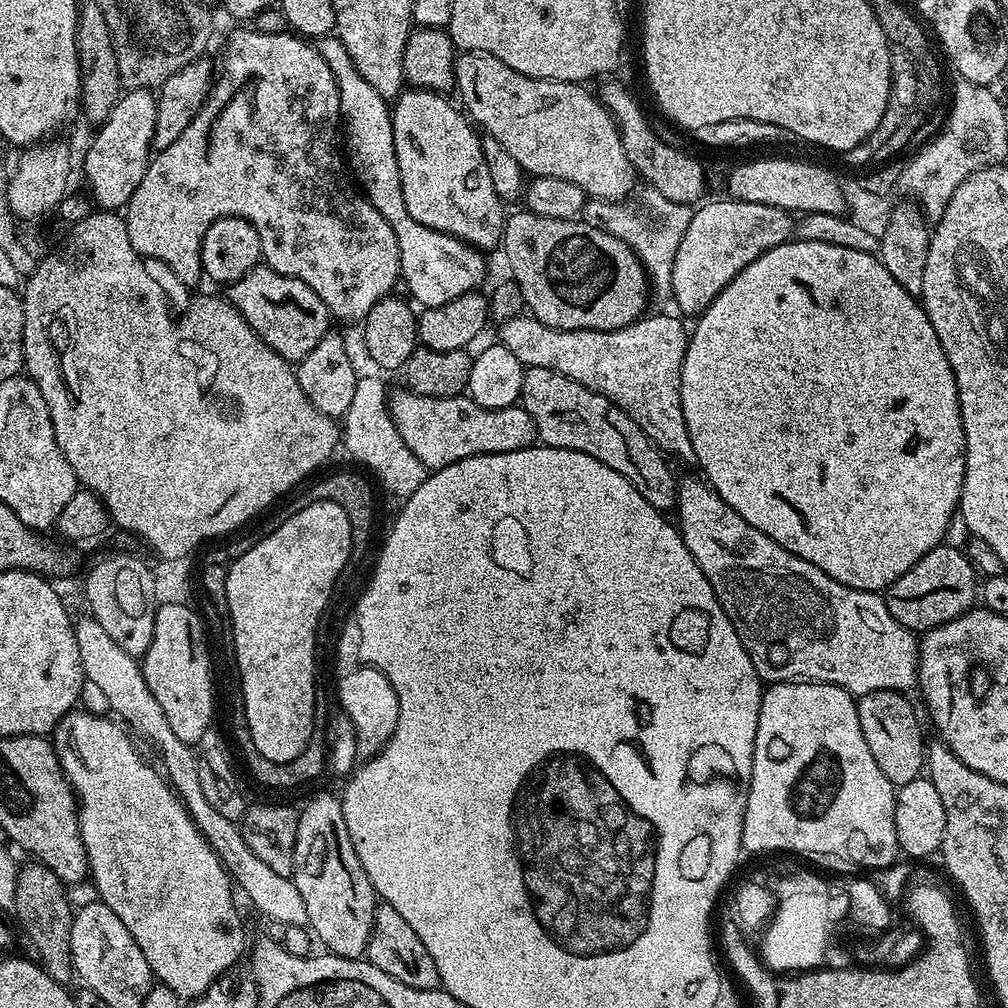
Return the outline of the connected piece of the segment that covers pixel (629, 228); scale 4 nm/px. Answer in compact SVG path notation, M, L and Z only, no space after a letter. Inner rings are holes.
M646 186L618 201L591 197L585 201L580 218L584 224L606 230L626 242L639 257L653 293L666 298L671 295L675 255L686 227L690 224L692 213L693 209L689 205L671 202L658 191Z

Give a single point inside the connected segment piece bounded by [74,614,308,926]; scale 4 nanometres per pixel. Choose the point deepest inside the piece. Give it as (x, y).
(119, 675)

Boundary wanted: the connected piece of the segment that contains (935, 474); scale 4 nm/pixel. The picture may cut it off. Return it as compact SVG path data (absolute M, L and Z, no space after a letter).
M793 238L786 244L771 248L769 252L762 254L754 262L750 262L750 266L742 269L717 294L714 302L710 302L708 309L700 313L695 324L696 329L694 327L691 329L688 349L684 355L682 370L680 371L682 414L686 414L686 430L690 430L690 446L694 446L695 463L700 464L701 470L704 471L702 473L703 479L712 485L712 489L722 498L722 502L726 502L726 506L730 506L730 510L737 512L743 520L750 522L750 526L754 526L754 530L766 534L774 542L778 542L778 546L782 546L793 556L818 566L818 570L830 574L830 578L834 578L840 584L867 592L886 590L902 574L906 574L906 570L910 570L910 566L914 566L914 562L918 562L926 553L939 546L947 532L947 527L950 526L952 516L958 512L962 482L964 481L964 431L962 430L958 386L954 378L954 370L950 370L950 362L942 350L942 342L938 342L938 334L934 334L934 326L926 314L924 305L920 303L917 297L911 296L906 290L902 290L902 286L898 286L898 282L894 282L890 270L886 270L886 266L882 266L879 258L871 252L846 250L846 246L830 246L826 242L806 242Z

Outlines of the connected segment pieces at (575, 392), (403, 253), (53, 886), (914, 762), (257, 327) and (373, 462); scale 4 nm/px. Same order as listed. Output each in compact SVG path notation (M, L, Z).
M525 368L518 404L530 418L534 418L541 445L590 454L590 458L602 462L602 466L618 470L618 474L633 484L650 506L663 513L675 509L678 480L668 469L669 461L641 430L638 422L614 406L614 402L554 370Z
M336 34L319 37L314 46L322 54L326 66L330 66L340 91L342 144L346 149L347 167L359 191L371 202L374 210L390 222L390 230L394 230L394 238L398 238L400 274L402 284L408 287L407 295L424 308L437 308L446 306L446 302L454 302L454 298L465 296L468 292L477 291L484 280L485 253L465 240L430 226L422 226L422 222L414 222L406 210L398 154L394 150L394 126L389 101L380 97L377 90L362 78L350 51L346 50Z
M28 862L16 873L18 878L18 894L14 894L16 907L14 915L20 923L22 931L28 935L32 943L35 959L54 982L68 986L74 980L72 967L72 955L70 954L70 930L72 929L72 917L74 906L68 900L66 885L60 881L58 874L50 870L45 864Z
M878 690L856 700L862 738L866 738L866 746L870 746L870 754L874 754L878 770L886 774L893 786L921 779L926 768L926 739L916 717L916 708L908 698L903 692Z
M257 266L249 270L245 276L227 285L226 298L246 318L253 328L275 350L281 358L289 362L299 362L322 342L322 338L330 331L330 313L326 302L306 286L306 282L298 282L298 278L290 278L286 274L278 274L274 266Z
M362 378L354 386L354 398L350 401L350 410L342 417L342 448L345 448L360 464L365 464L380 479L385 493L392 493L406 498L422 486L426 469L406 442L402 442L402 434L398 434L398 426L394 426L392 415L388 413L389 389L384 389L383 379Z

